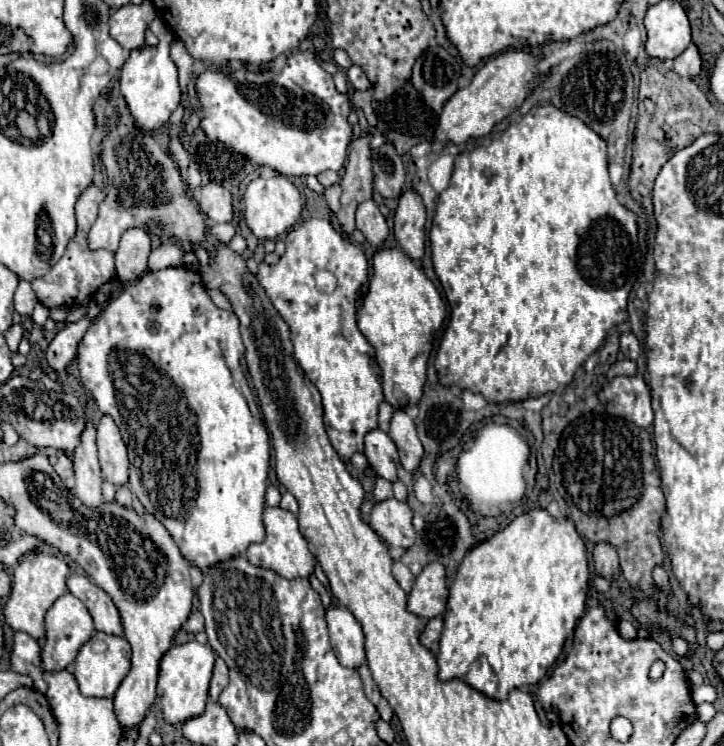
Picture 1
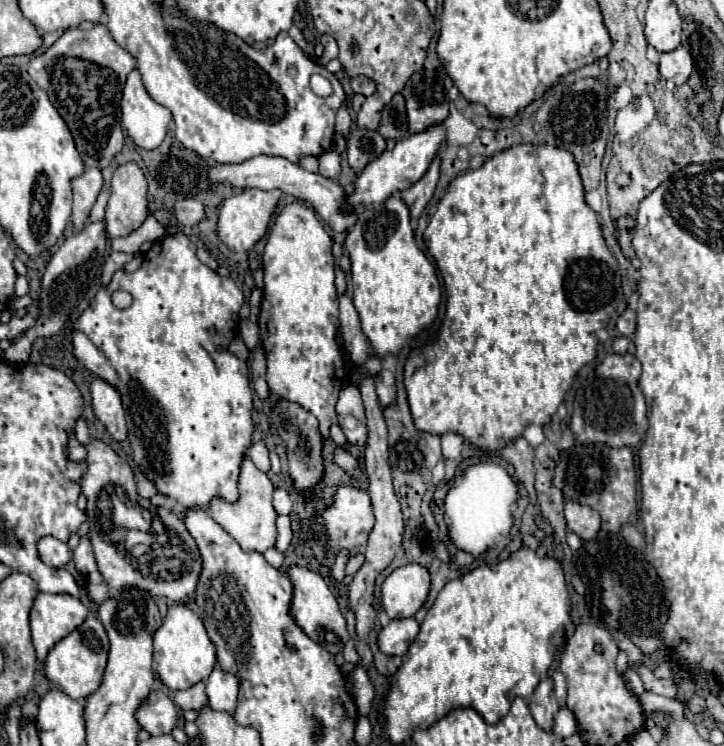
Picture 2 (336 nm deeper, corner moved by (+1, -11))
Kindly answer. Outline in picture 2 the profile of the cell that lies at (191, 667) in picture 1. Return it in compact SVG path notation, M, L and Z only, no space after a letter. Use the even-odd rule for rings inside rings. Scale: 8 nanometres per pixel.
M172 605L162 627L154 633L154 663L160 681L170 691L180 691L196 685L214 671L216 649L206 635L202 619L184 605Z

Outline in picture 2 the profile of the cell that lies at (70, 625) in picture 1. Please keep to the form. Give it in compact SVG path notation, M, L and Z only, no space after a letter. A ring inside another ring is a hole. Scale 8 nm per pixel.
M38 593L30 611L32 643L38 661L44 663L50 649L82 625L86 617L88 609L80 599L74 599L72 595Z

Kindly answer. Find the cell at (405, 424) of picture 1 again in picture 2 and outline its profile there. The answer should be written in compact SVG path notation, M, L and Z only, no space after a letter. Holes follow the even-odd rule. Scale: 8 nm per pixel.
M380 371L376 377L376 393L380 399L380 405L392 407L396 405L396 381L390 371Z

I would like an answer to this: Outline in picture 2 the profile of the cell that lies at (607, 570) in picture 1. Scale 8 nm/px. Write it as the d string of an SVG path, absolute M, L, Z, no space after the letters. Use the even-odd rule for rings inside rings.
M568 501L564 505L564 513L568 529L572 533L576 533L582 541L594 541L600 531L600 515L594 509Z

